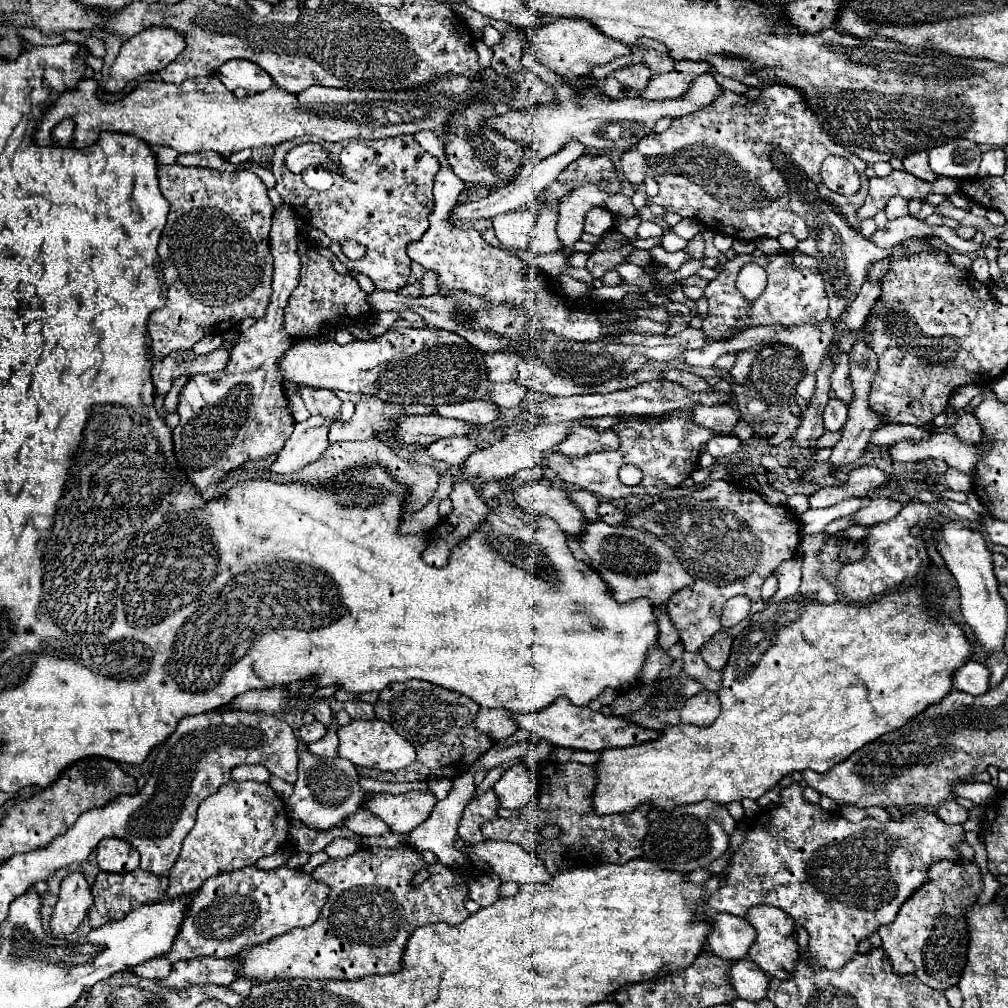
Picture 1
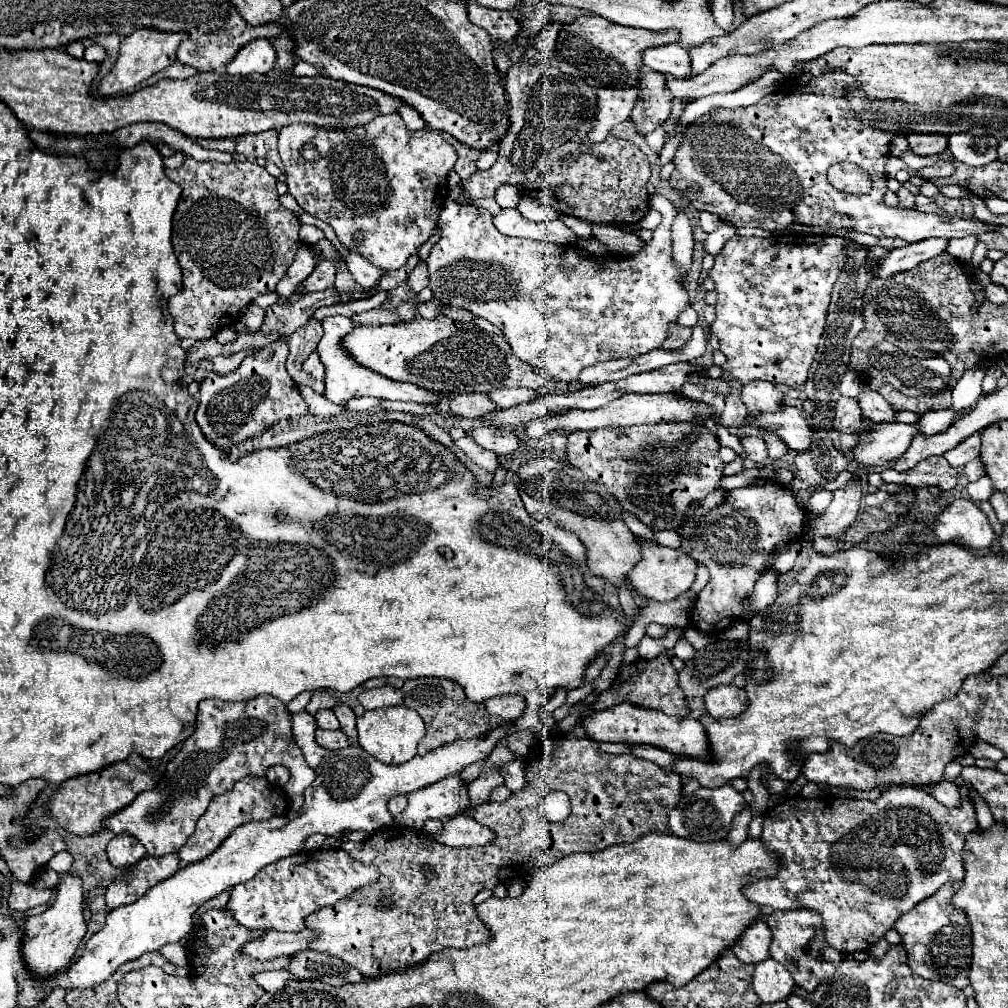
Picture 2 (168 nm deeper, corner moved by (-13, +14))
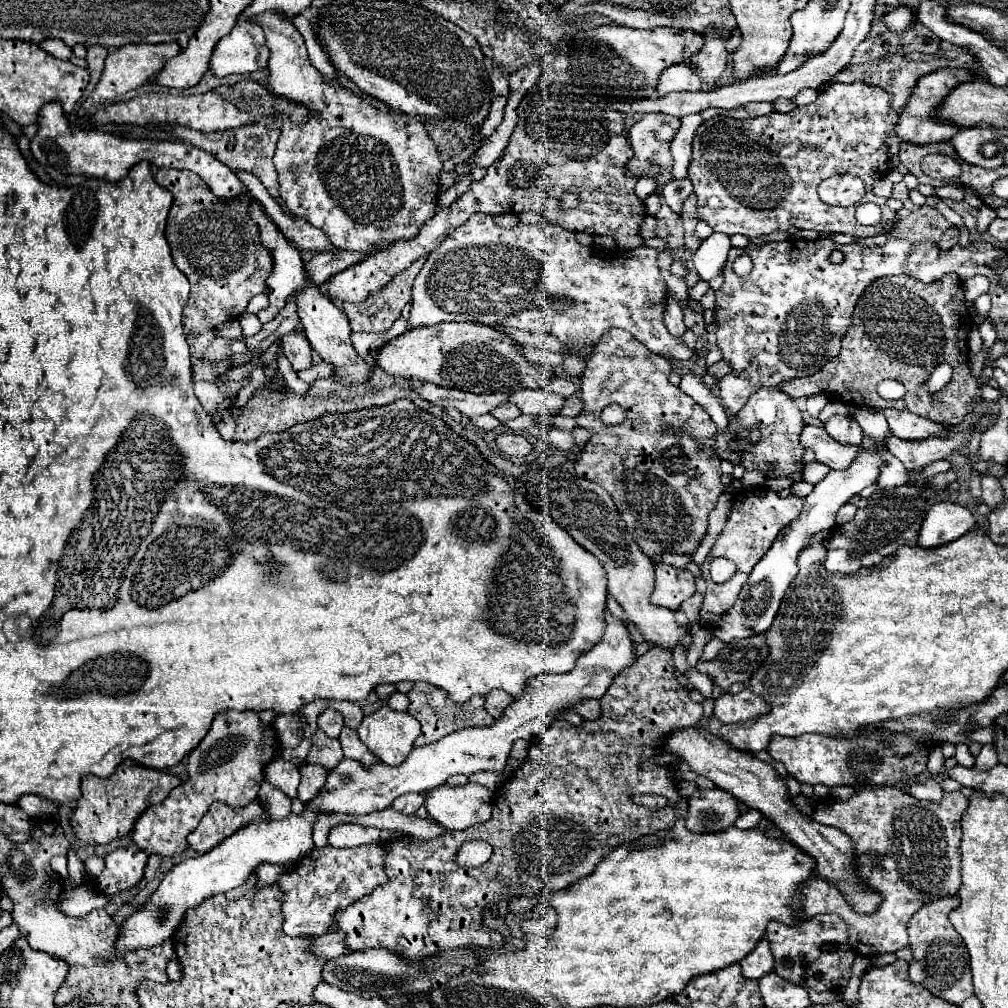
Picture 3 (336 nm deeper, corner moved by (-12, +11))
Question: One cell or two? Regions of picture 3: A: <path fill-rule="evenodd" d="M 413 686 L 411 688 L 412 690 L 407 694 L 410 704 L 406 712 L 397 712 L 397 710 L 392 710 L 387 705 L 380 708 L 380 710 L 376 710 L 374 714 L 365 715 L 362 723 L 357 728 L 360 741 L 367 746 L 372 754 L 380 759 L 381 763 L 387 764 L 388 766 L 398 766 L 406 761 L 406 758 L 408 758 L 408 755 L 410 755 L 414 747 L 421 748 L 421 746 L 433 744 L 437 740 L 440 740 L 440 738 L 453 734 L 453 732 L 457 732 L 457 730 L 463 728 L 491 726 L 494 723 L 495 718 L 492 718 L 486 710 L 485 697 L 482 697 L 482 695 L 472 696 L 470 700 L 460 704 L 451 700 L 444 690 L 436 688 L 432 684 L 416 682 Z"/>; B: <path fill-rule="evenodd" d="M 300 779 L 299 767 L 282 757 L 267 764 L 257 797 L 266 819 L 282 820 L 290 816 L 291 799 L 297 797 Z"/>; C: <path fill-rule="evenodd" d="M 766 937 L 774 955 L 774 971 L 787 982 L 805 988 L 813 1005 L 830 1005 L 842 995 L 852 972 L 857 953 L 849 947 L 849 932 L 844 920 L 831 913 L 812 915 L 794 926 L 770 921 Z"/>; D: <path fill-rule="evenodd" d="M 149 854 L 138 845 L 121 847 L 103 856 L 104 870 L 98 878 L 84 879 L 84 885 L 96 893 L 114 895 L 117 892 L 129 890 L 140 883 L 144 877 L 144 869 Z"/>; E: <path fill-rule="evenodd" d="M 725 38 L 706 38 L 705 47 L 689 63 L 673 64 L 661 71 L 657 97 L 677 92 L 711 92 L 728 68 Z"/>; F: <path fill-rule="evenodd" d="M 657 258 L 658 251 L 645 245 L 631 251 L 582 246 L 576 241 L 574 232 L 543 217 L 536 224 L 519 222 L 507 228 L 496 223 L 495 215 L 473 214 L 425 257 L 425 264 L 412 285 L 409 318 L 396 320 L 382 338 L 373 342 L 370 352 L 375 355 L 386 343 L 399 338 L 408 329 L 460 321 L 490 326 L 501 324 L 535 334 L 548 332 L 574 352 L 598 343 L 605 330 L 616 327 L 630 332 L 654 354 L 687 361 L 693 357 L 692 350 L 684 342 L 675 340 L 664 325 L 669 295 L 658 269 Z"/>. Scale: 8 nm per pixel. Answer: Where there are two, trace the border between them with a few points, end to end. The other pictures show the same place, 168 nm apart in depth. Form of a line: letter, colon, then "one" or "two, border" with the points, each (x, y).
A: two, border (407, 711), (419, 722), (420, 726), (420, 732), (413, 742), (415, 746)
B: two, border (264, 779), (278, 788), (291, 798)
C: one
D: one
E: two, border (689, 63), (699, 79), (699, 90)
F: one

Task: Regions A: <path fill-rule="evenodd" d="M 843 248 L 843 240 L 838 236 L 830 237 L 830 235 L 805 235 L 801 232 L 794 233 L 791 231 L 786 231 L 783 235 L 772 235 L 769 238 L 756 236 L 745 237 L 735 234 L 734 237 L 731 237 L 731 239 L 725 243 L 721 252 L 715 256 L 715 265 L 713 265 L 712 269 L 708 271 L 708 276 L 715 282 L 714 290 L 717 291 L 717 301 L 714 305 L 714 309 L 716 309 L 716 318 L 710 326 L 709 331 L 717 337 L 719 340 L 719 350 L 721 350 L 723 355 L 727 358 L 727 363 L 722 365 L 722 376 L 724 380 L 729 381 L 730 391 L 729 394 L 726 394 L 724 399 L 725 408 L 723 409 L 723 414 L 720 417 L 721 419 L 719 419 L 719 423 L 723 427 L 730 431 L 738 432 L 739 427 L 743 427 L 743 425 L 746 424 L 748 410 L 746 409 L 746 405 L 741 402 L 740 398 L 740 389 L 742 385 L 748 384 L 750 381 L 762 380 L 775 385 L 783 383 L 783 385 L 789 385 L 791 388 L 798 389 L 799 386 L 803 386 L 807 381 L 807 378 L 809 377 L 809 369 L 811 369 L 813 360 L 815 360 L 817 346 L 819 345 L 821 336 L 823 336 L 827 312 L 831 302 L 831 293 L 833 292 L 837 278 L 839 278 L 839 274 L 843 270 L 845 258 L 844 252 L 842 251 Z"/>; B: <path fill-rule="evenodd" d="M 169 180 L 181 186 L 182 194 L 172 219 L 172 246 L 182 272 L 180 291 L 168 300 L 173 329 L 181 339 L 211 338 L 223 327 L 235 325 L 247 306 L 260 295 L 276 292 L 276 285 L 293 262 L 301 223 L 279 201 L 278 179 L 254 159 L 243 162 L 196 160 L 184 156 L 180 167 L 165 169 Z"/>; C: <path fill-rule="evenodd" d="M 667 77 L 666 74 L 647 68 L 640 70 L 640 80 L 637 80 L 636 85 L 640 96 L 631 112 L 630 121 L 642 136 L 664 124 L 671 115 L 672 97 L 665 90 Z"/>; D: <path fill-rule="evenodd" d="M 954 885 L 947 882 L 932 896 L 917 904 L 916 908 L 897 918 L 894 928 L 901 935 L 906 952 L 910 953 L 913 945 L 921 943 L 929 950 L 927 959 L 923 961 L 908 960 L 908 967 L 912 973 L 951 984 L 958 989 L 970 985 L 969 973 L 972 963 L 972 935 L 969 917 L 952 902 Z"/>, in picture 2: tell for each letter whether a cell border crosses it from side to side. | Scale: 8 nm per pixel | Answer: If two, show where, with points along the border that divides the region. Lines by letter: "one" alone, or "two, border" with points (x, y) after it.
A: one
B: one
C: one
D: one

